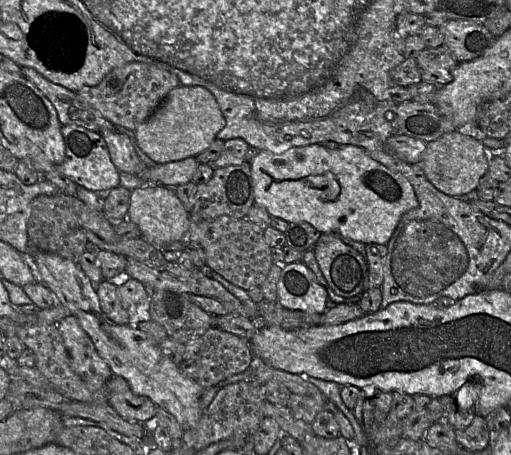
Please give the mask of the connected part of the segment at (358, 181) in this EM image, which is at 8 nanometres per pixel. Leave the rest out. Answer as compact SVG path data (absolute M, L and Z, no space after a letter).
M311 144L292 147L282 153L260 151L250 164L256 205L264 207L271 217L281 218L289 223L309 223L318 229L322 234L339 233L344 236L344 238L352 239L366 245L372 243L387 245L401 217L408 211L415 209L418 206L418 200L412 186L402 175L374 160L365 150L357 146L341 145L338 149L330 150L325 149L320 144Z

